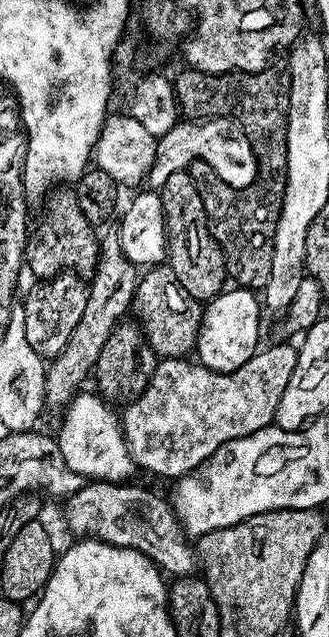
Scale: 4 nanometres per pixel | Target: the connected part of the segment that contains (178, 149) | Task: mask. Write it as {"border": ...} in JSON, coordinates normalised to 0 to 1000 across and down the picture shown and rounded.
{"border":[[[657,182],[644,187],[599,187],[593,192],[541,192],[502,214],[477,218],[474,246],[444,272],[447,294],[480,298],[520,270],[571,267],[593,251],[626,254],[626,261],[647,257],[672,276],[711,286],[757,284],[757,278],[784,276],[775,242],[739,204],[739,193],[702,182]]]}

